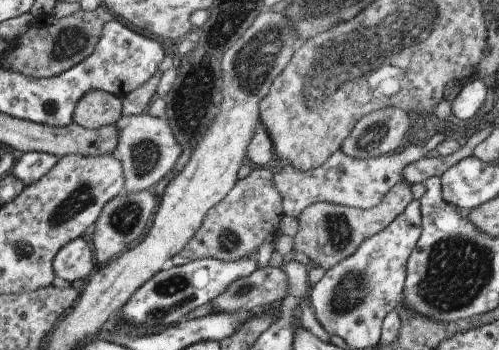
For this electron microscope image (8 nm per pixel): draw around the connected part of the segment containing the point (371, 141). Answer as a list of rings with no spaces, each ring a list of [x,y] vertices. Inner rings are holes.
[[[384,107],[364,115],[354,125],[340,150],[351,159],[369,159],[400,149],[411,120],[405,111]]]

